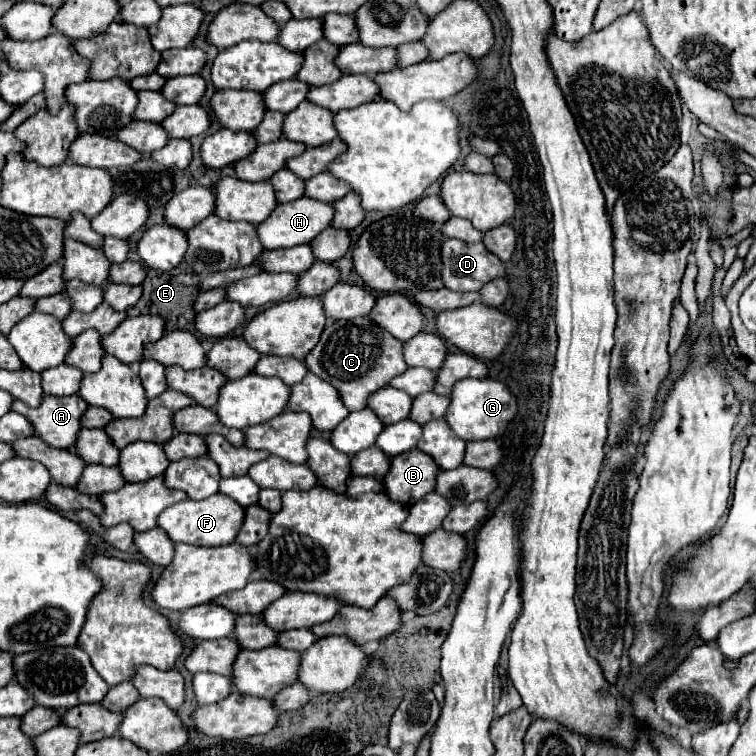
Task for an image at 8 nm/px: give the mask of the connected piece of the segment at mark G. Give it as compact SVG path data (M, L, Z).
M468 378L456 382L452 392L452 402L446 412L446 420L456 436L470 442L470 440L486 440L502 436L508 424L514 420L516 412L518 412L518 400L504 382L492 378L482 378L482 380Z

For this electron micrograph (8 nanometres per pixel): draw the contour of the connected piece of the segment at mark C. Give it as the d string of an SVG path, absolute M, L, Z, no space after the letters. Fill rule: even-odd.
M352 318L352 320L336 320L328 322L324 328L320 342L306 356L306 366L312 374L322 380L334 384L340 390L340 396L346 408L362 410L366 408L366 400L380 388L386 388L394 376L400 376L408 370L404 360L404 342L390 336L384 328L378 328L370 318Z

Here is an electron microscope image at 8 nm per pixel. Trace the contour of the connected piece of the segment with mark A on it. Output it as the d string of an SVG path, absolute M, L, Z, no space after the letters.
M78 394L46 396L40 408L30 408L20 400L12 406L14 412L26 414L26 418L34 424L36 436L54 448L74 448L82 428L82 412L86 412L86 408L86 400Z

